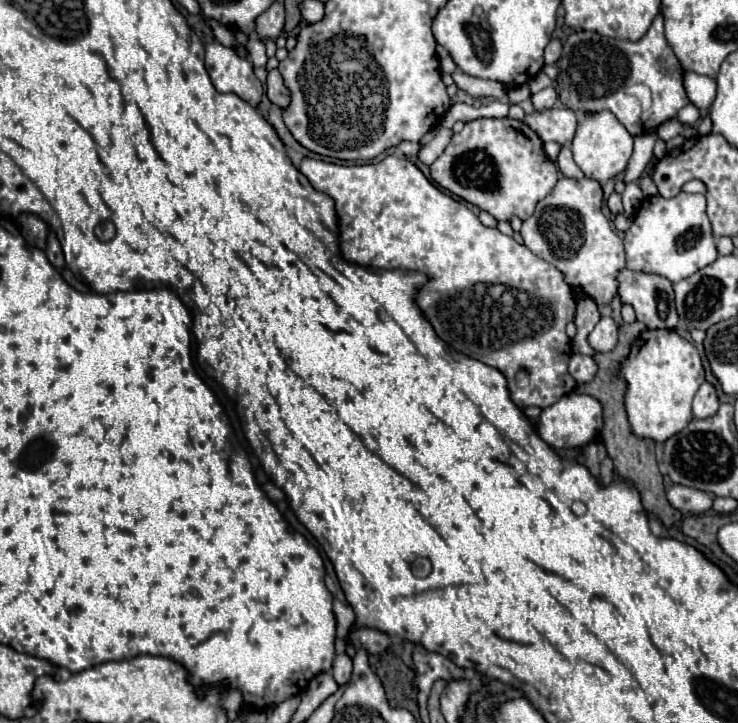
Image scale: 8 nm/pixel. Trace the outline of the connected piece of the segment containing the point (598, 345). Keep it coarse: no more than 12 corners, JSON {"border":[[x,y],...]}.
{"border":[[602,318],[588,336],[596,352],[614,350],[618,328],[612,318]]}

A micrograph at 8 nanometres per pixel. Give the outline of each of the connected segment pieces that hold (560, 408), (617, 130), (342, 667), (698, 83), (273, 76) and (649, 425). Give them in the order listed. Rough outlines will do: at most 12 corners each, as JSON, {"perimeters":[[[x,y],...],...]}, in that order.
{"perimeters":[[[566,394],[538,418],[556,450],[586,446],[602,428],[602,404]],[[608,110],[586,112],[570,150],[586,178],[626,170],[632,134]],[[348,654],[334,658],[332,676],[340,686],[352,676]],[[684,72],[684,90],[696,108],[708,110],[716,80]],[[278,70],[266,78],[266,96],[272,104],[286,108],[286,88]],[[646,330],[622,364],[634,434],[662,444],[692,420],[696,346]]]}

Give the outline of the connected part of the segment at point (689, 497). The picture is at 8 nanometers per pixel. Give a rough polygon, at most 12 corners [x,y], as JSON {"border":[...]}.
{"border":[[674,484],[668,502],[690,514],[712,508],[712,496]]}

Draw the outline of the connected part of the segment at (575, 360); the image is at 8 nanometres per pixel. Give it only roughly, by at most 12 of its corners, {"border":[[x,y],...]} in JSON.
{"border":[[574,354],[568,370],[576,382],[592,382],[598,366],[592,356]]}

